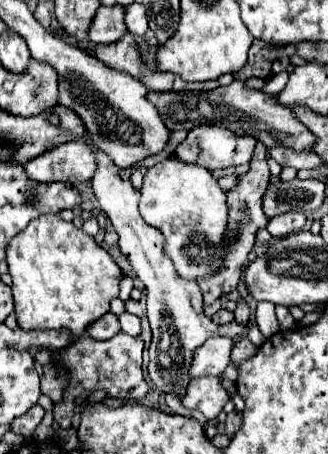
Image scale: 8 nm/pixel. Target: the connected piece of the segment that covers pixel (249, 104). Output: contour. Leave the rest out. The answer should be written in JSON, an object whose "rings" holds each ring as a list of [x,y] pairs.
{"rings":[[[238,80],[210,92],[148,92],[148,100],[156,106],[168,130],[192,130],[206,120],[208,124],[218,124],[232,132],[256,136],[256,140],[268,144],[268,148],[284,146],[300,152],[312,146],[312,132],[308,132],[308,128],[304,128],[286,106],[280,106],[276,96],[246,88],[244,82]]]}

